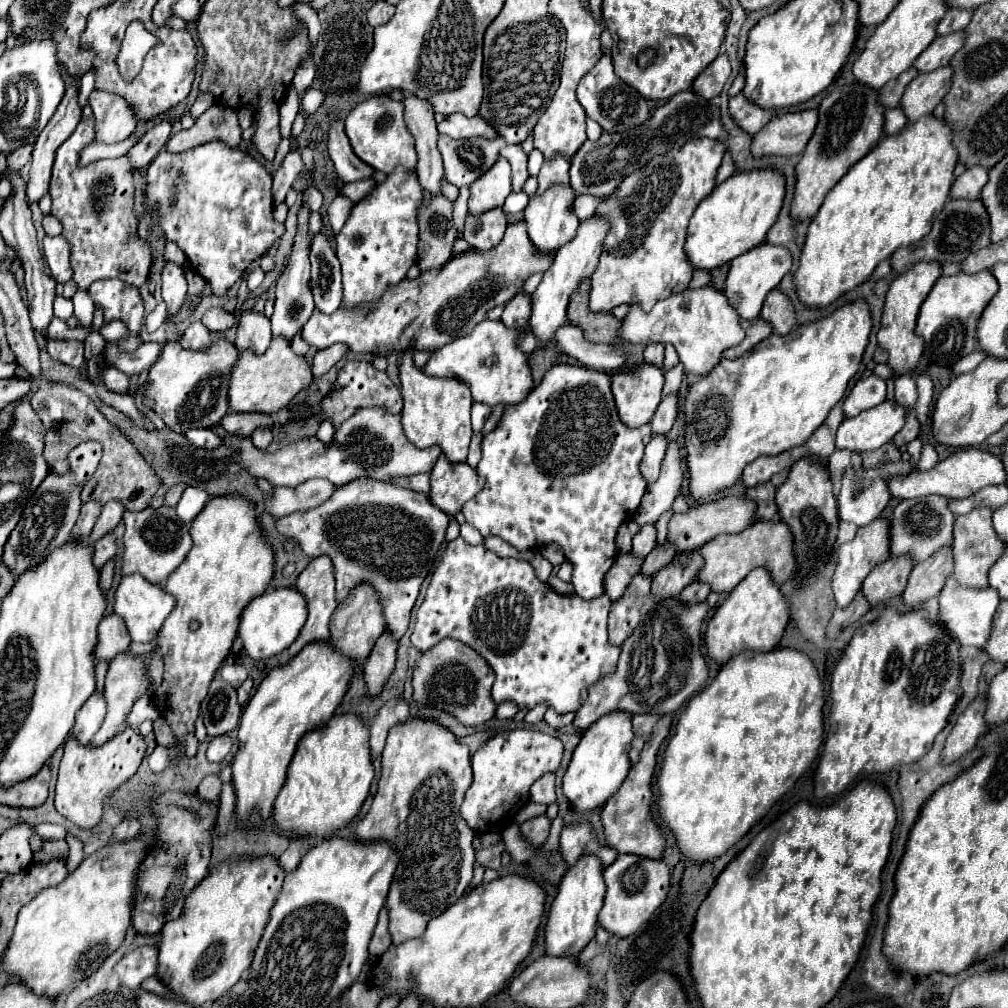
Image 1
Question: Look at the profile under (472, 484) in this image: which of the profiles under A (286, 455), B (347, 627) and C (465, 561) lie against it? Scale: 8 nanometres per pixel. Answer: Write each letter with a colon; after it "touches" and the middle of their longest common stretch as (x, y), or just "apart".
A: touches (435, 463)
B: apart
C: apart

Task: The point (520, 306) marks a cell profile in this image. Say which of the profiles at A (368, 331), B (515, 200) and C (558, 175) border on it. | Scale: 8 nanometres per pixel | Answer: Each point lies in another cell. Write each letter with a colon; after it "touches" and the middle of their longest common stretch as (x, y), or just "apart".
A: touches (512, 297)
B: apart
C: apart

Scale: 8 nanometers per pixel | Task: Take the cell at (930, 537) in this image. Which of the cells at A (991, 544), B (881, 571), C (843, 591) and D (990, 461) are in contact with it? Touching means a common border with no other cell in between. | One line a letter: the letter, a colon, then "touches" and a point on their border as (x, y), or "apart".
A: touches (952, 531)
B: touches (904, 553)
C: touches (890, 537)
D: touches (925, 495)

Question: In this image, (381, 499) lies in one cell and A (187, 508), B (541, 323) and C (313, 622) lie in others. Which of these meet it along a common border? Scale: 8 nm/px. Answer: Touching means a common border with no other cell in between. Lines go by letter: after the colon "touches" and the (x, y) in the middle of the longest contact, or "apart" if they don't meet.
A: apart
B: apart
C: touches (333, 572)

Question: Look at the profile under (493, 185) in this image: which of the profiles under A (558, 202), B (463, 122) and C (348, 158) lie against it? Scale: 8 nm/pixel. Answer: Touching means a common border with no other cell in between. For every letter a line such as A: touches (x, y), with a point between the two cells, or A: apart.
A: apart
B: apart
C: apart

